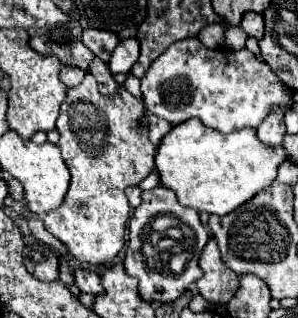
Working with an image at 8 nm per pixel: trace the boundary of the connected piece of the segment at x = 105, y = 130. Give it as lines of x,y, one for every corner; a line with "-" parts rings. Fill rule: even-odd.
86,75
80,85
68,89
66,99
60,105
60,115
56,121
56,129
60,133
58,147
70,169
70,187
64,197
64,203
58,209
46,213
44,225
54,237
58,237
68,247
68,251
78,261
88,263
92,267
112,261
124,247
126,221
130,217
130,205
124,195
124,189
130,185
138,185
148,173
154,171
156,147
148,139
144,115
146,109
140,97
134,97
124,87
114,95
102,95
98,91
96,79
90,75

